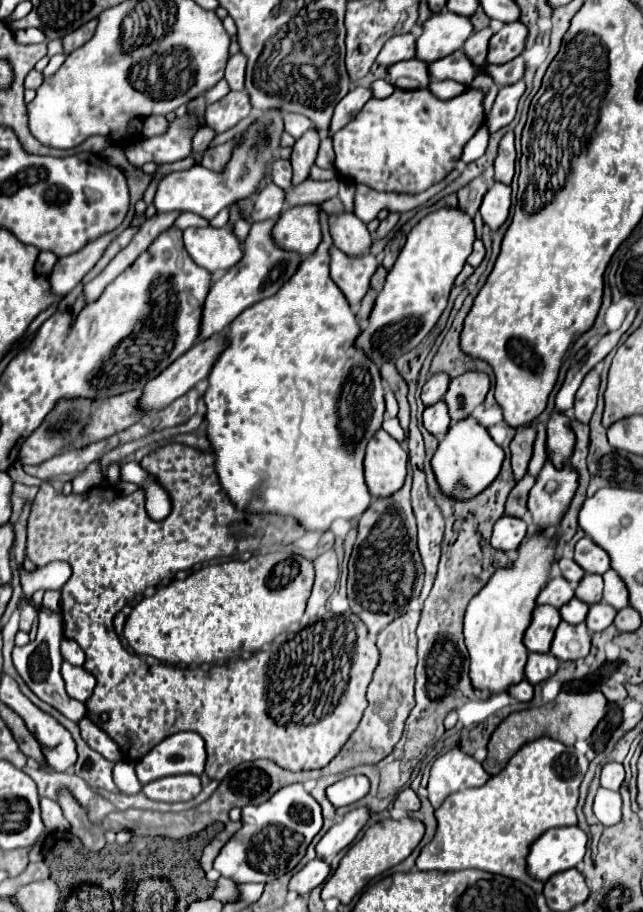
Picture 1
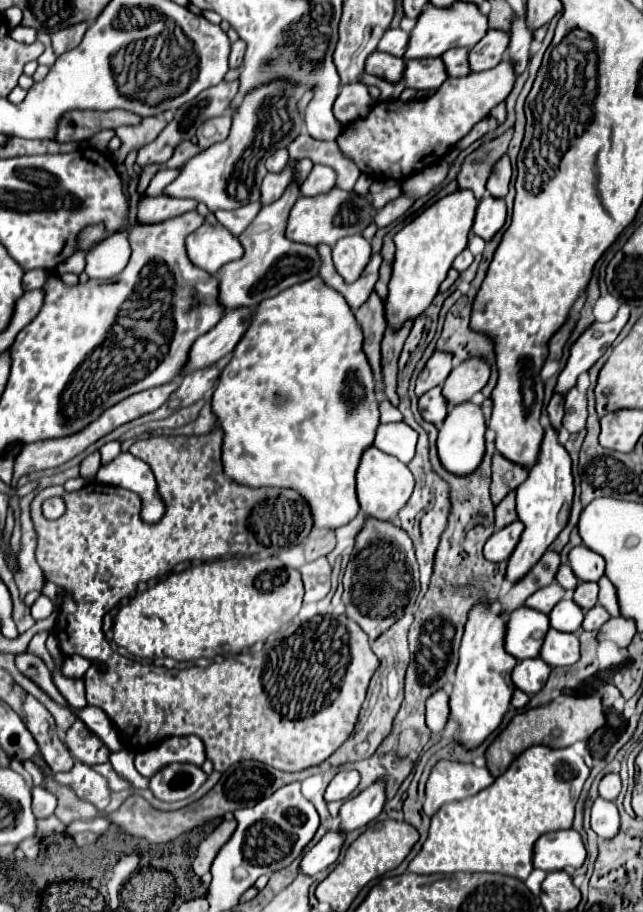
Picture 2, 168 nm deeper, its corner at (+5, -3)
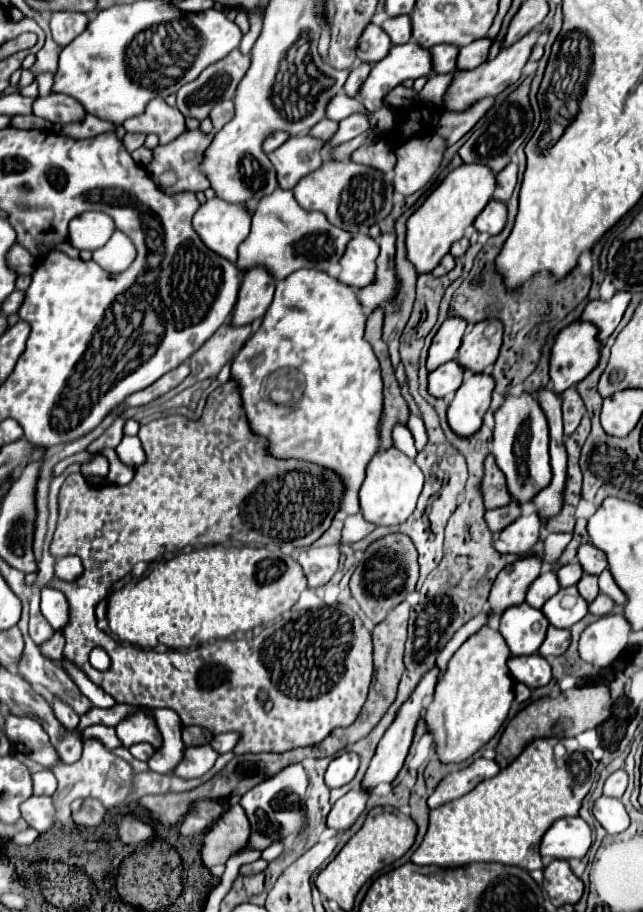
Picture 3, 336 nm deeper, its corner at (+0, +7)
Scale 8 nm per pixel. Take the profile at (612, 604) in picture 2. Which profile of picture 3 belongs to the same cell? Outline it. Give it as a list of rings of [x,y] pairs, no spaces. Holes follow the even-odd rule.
[[[605,569],[605,571],[599,575],[599,589],[601,589],[605,595],[609,595],[617,605],[625,605],[627,597],[625,597],[625,593],[619,589],[619,585],[615,583],[613,575],[609,573],[609,569]]]

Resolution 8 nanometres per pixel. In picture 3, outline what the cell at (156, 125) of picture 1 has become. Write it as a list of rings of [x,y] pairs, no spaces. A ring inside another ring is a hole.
[[[53,93],[49,97],[37,97],[33,101],[33,115],[47,119],[51,123],[71,123],[71,121],[81,121],[85,109],[73,97]]]

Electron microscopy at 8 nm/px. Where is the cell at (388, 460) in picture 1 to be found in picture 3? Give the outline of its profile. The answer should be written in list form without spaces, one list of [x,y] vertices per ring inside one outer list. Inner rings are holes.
[[[387,449],[387,451],[377,451],[375,457],[367,465],[367,477],[361,485],[359,499],[361,499],[361,513],[365,521],[373,525],[383,525],[383,527],[393,527],[399,523],[405,523],[411,513],[415,511],[417,497],[423,489],[423,473],[415,465],[413,459],[409,459],[403,451],[399,449]]]

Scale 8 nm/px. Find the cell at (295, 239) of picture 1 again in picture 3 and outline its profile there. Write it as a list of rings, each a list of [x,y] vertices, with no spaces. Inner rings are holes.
[[[325,159],[323,165],[303,177],[293,189],[297,203],[307,211],[321,211],[327,219],[353,235],[367,233],[371,225],[381,223],[393,209],[393,185],[385,183],[385,173],[353,161]]]

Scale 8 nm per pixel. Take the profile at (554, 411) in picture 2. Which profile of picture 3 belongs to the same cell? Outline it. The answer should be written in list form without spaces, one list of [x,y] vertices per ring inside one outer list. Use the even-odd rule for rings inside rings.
[[[579,319],[569,323],[555,335],[555,343],[551,347],[551,359],[549,359],[549,375],[551,375],[555,393],[563,393],[565,389],[577,385],[597,367],[601,359],[601,341],[597,339],[597,335],[599,335],[599,329],[593,323],[579,321]]]

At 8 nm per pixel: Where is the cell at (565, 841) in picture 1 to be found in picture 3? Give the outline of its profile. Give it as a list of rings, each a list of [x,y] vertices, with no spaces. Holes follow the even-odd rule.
[[[577,817],[555,821],[541,841],[541,855],[553,859],[581,859],[591,847],[591,827]]]

